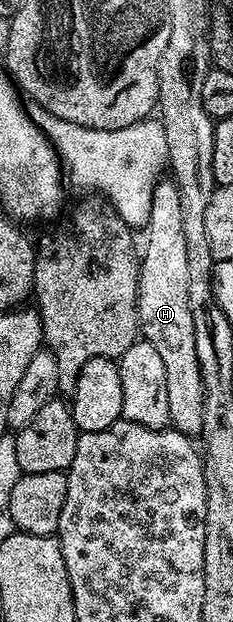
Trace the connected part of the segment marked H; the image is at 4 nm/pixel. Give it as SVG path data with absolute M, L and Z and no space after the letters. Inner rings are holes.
M161 180L154 188L150 206L150 220L146 227L148 235L142 242L140 258L140 277L136 296L136 315L140 317L139 333L143 341L154 344L162 365L166 367L166 401L170 407L171 429L189 436L196 436L204 429L202 424L202 372L198 364L198 351L194 344L194 316L190 308L190 283L186 260L186 232L182 232L182 203L178 197L178 188L172 180Z

